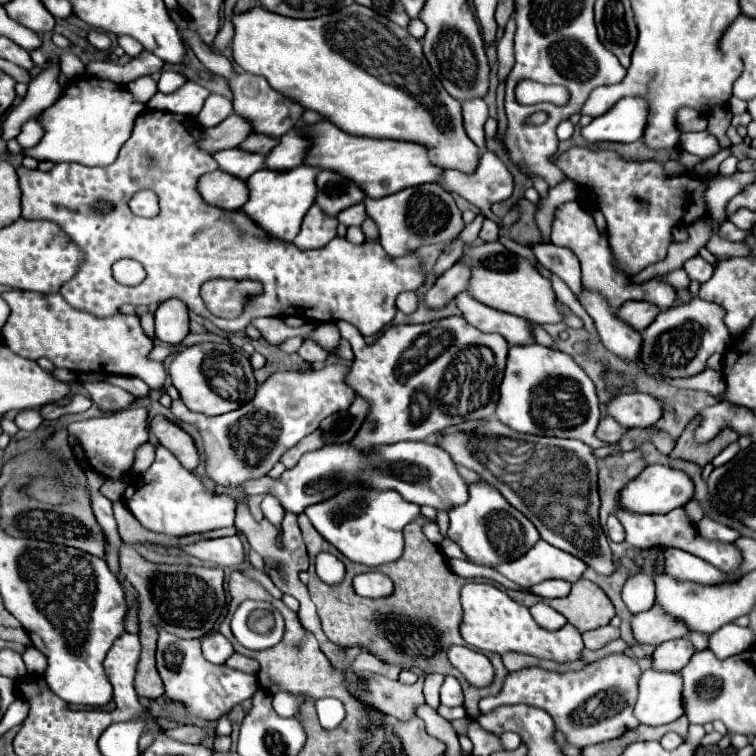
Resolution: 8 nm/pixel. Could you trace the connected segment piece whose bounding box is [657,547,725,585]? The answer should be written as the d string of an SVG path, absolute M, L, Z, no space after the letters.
M657 547L657 557L665 557L665 573L679 581L695 581L701 585L715 585L725 581L723 573L717 567L681 549L671 547L663 553L663 549Z

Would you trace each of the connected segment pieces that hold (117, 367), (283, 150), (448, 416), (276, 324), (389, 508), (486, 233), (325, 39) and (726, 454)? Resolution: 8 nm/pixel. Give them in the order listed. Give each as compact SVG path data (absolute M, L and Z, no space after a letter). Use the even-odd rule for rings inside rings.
M5 291L3 293L5 303L11 307L11 315L1 329L1 339L3 343L17 355L25 359L41 359L47 357L49 361L55 363L55 367L65 367L73 373L105 373L105 375L131 375L143 379L151 389L163 389L167 371L161 361L151 361L149 353L153 349L153 341L143 333L139 325L137 315L123 315L115 313L109 317L95 317L85 311L79 311L65 303L61 293L31 293L31 291Z
M289 131L285 133L277 147L271 149L271 153L265 157L265 169L271 171L289 171L299 167L305 157L305 149L307 149L307 139L303 139L303 135L299 135L297 131Z
M447 317L425 325L393 325L385 329L373 345L365 345L363 335L347 321L339 321L337 327L341 337L351 343L355 353L347 383L369 401L365 423L361 423L357 435L351 441L351 445L355 445L359 451L371 453L377 445L391 445L399 441L427 441L453 425L493 417L507 357L507 341L501 335L475 331L463 317ZM479 347L489 347L493 351L491 359L481 357Z
M273 317L273 319L253 319L251 325L255 325L255 327L261 331L261 335L263 335L271 345L277 345L277 343L281 343L281 341L285 341L285 339L289 339L289 337L297 337L297 335L299 335L299 337L305 337L305 335L309 335L311 329L313 329L313 325L301 325L301 327L297 327L297 329L287 327L281 317Z
M353 485L337 497L327 499L305 509L313 527L335 545L351 561L375 567L401 557L403 553L403 527L421 517L421 507L407 503L397 491L373 491L365 485Z
M485 219L485 221L483 221L483 227L481 227L479 239L483 239L485 243L493 243L493 241L497 241L497 231L499 231L497 223L491 221L491 219Z
M357 3L333 15L317 19L291 19L275 15L263 7L255 7L247 13L233 15L233 25L235 37L231 49L237 65L241 65L247 73L265 77L275 91L283 93L287 99L293 99L305 109L317 111L319 115L341 127L345 133L369 139L399 139L421 143L423 147L427 147L431 163L441 169L457 169L469 173L473 171L473 167L477 167L481 151L465 135L461 123L461 103L453 99L443 89L433 71L429 71L429 63L421 51L421 41L411 37L407 29L401 29L387 17ZM335 37L341 37L341 49L339 43L335 43ZM361 67L383 69L383 77L377 77L373 73L369 75Z
M731 443L727 449L723 449L711 463L713 463L713 467L721 467L721 465L725 465L727 461L731 461L735 455L737 455L737 451L739 451L739 445L737 443Z

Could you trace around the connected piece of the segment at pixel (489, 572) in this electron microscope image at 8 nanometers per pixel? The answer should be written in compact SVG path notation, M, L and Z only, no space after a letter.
M450 559L449 564L453 569L453 572L461 577L464 578L484 577L496 581L498 583L501 583L507 589L520 590L520 587L517 586L517 584L510 582L506 577L501 576L501 573L499 573L495 569L478 566L471 562L459 559Z

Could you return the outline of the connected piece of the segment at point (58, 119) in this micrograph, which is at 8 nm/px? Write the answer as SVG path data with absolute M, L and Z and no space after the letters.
M83 77L71 81L65 87L63 95L49 109L43 111L43 139L35 147L25 149L23 155L33 157L37 161L53 163L73 161L85 167L111 165L117 159L121 145L129 139L133 121L143 109L145 105L135 103L125 85L103 81L97 77Z

